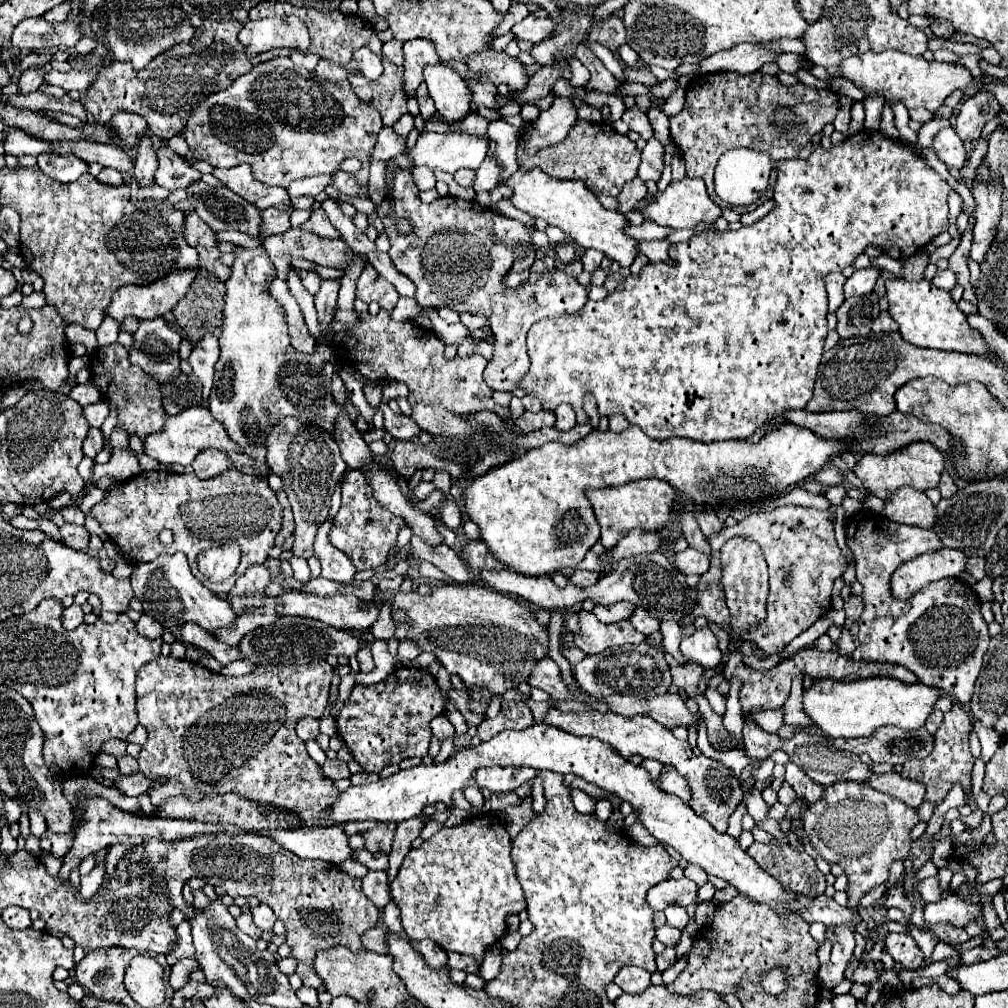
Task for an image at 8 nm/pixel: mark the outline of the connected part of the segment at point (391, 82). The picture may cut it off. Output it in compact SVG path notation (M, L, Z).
M383 59L383 75L377 81L365 79L361 73L353 73L349 79L353 91L363 101L371 103L383 117L383 125L391 127L401 115L407 113L407 99L401 85L403 67L397 67Z

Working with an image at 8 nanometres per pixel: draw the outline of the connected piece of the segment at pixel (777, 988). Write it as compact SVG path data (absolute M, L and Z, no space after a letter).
M777 965L773 969L769 969L769 973L761 975L761 987L769 993L769 995L779 995L781 991L785 991L787 987L787 979L785 979L785 967Z

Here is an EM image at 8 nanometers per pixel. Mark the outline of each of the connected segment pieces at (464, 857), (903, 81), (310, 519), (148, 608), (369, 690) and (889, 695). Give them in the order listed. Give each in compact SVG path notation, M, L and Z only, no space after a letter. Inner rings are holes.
M491 813L467 819L457 827L443 827L431 839L423 841L419 849L411 849L399 869L397 879L391 883L393 901L401 909L405 935L415 941L431 939L443 951L465 953L481 963L487 947L505 935L507 915L521 913L525 909L523 890L517 880L510 852L511 837L501 827L501 821Z
M883 51L883 53L863 53L849 57L839 67L841 77L859 85L865 93L875 95L883 93L887 103L901 101L907 109L925 107L929 111L937 111L945 97L951 95L955 89L965 91L973 81L973 75L963 65L939 63L939 61L925 61L923 57L913 57L901 51Z
M283 419L273 427L267 439L267 465L273 473L277 473L285 487L283 491L289 497L293 517L295 517L295 543L293 555L309 559L313 555L313 541L317 527L327 519L331 509L331 495L341 475L345 475L347 465L341 459L339 445L329 433L321 427L301 423L297 419Z
M183 553L161 555L151 563L135 565L131 573L131 587L135 591L135 597L141 599L145 615L157 619L165 629L177 629L189 621L207 631L235 625L237 613L231 609L231 603L227 599L215 597L193 577L187 557Z
M397 667L385 681L361 687L355 685L351 697L335 717L337 733L351 751L353 759L369 773L381 773L385 765L401 763L407 757L425 757L431 741L431 719L447 711L447 701L454 699L469 726L485 721L485 715L475 715L469 709L471 689L449 689L443 693L429 671L415 667Z
M889 677L835 681L821 679L803 691L803 709L813 725L821 727L829 737L865 737L879 727L895 725L901 729L917 729L925 725L925 719L933 713L933 705L941 691L925 687L923 683L907 685Z

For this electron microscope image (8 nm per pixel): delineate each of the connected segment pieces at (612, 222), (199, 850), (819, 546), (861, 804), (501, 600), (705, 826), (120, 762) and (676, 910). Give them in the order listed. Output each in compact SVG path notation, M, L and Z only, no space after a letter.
M519 169L509 177L509 181L505 181L505 185L513 189L511 203L517 209L529 213L533 219L543 217L549 225L555 225L563 233L567 233L579 247L603 251L605 257L617 261L621 267L631 267L633 259L639 255L639 241L623 233L629 221L619 211L605 209L599 203L597 195L585 183L581 183L581 179L557 181L539 169L531 171Z
M197 835L175 843L147 839L129 851L127 857L135 863L149 863L153 875L165 877L169 883L169 899L185 915L191 915L191 909L185 905L181 889L191 877L223 885L233 899L257 897L261 903L267 903L285 923L287 945L299 961L297 975L303 979L303 985L315 989L321 987L321 979L313 971L317 951L335 945L345 945L353 951L363 949L361 935L375 927L379 919L379 909L361 891L361 879L349 877L325 861L297 859L297 855L261 835Z
M783 505L769 512L759 512L749 515L747 519L739 521L731 529L721 529L717 535L707 537L711 543L711 567L705 575L701 575L697 583L697 607L689 619L681 621L681 627L693 625L697 617L707 617L727 633L731 633L731 625L727 625L727 609L725 609L725 595L721 587L721 565L719 565L719 549L731 537L751 537L759 543L767 565L769 565L769 595L767 595L767 619L757 627L749 627L743 639L755 643L767 655L777 655L791 643L797 635L807 631L819 617L827 615L831 609L831 589L833 581L841 577L847 569L845 557L835 541L833 531L835 517L829 511L807 509L799 505Z
M833 783L825 787L825 795L809 803L803 813L803 829L809 843L821 859L827 863L837 863L847 875L847 907L851 911L859 909L859 901L875 885L889 879L889 865L897 859L905 861L911 857L911 829L919 823L917 809L907 807L899 799L873 791L867 783Z
M441 585L433 589L431 595L421 597L417 591L401 595L399 591L375 591L373 603L391 601L393 611L407 611L407 623L401 627L401 637L411 637L419 643L423 651L433 651L441 665L449 673L457 673L467 687L485 687L493 695L505 693L509 687L523 683L539 659L547 655L559 666L567 688L575 691L579 687L572 674L571 665L561 653L560 643L563 635L563 613L551 613L549 637L547 629L537 623L537 619L519 601L493 593L493 589L483 585Z
M535 723L521 731L501 731L487 743L477 747L457 749L445 763L441 765L419 765L405 771L391 775L389 779L379 779L377 783L369 785L351 785L347 791L339 793L337 805L327 811L327 819L323 823L341 825L345 821L383 821L383 823L401 823L405 819L421 815L421 809L427 805L435 805L443 801L451 805L451 795L457 789L465 789L469 779L479 767L533 767L543 771L555 773L575 773L589 783L601 787L603 791L615 793L623 801L629 801L639 817L639 821L647 827L647 831L659 841L671 845L681 857L693 865L705 869L707 875L715 875L731 883L739 893L745 893L755 903L765 903L771 907L787 909L789 905L797 903L791 891L785 891L781 883L767 875L757 863L739 847L739 843L729 837L727 833L717 833L703 817L695 815L695 811L657 787L657 783L649 777L647 769L641 765L633 765L629 759L621 757L615 747L601 743L599 739L585 739L569 735L557 727L549 727L545 723Z
M125 755L125 757L119 757L119 759L117 759L117 767L119 767L119 771L121 771L123 775L139 773L137 759L135 759L135 757L129 757L129 755Z
M669 905L667 909L665 909L665 915L667 915L667 923L671 925L671 927L677 927L677 929L685 929L685 925L687 925L687 921L689 921L689 915L687 915L687 911L685 911L685 907L681 907L681 905Z

